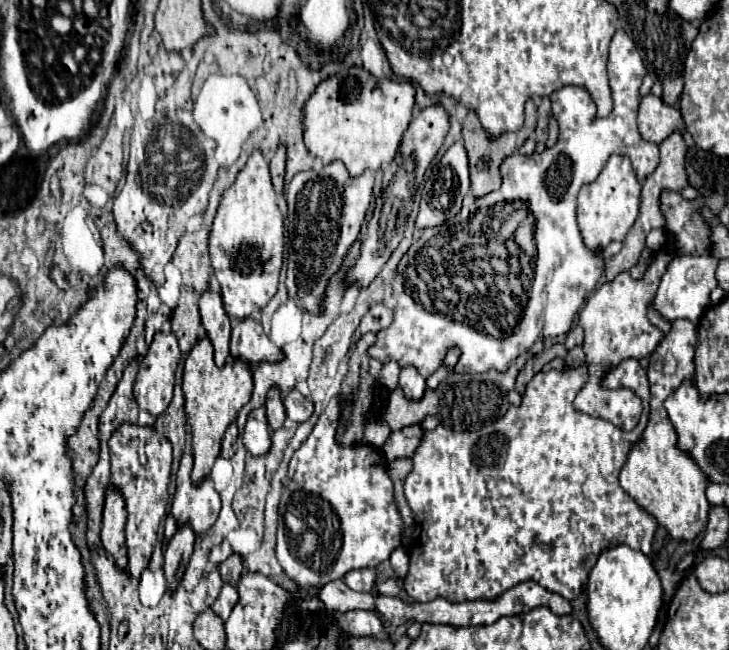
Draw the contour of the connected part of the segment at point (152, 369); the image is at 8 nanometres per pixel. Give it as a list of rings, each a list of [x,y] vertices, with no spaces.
[[[156,333],[154,341],[150,345],[148,355],[142,359],[138,377],[134,383],[134,397],[142,409],[146,409],[152,417],[158,417],[166,411],[166,407],[172,401],[172,389],[174,389],[174,373],[176,365],[180,361],[180,351],[178,351],[178,341],[172,333]]]

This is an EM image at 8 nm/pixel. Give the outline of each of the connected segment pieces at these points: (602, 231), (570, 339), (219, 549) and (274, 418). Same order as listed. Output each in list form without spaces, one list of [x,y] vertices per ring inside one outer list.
[[[612,155],[604,165],[602,173],[596,177],[596,181],[582,187],[578,195],[578,225],[584,243],[592,249],[600,249],[606,247],[610,241],[624,239],[638,217],[640,193],[642,185],[634,173],[630,159],[624,155]]]
[[[576,325],[568,331],[564,345],[566,345],[566,349],[572,349],[572,347],[579,346],[580,343],[582,343],[582,328]]]
[[[222,541],[220,545],[216,545],[212,551],[210,551],[210,563],[216,563],[216,565],[220,565],[226,557],[230,557],[232,555],[232,549],[230,549],[230,545],[228,545],[228,541]]]
[[[270,389],[268,397],[266,397],[266,419],[272,431],[276,431],[278,427],[282,427],[286,413],[284,413],[284,405],[282,405],[282,395],[278,389]]]

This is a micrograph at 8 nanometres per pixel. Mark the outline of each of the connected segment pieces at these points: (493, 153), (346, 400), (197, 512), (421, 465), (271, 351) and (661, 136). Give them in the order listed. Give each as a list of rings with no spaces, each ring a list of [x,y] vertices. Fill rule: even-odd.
[[[530,99],[526,103],[526,121],[524,121],[524,127],[516,133],[510,133],[510,135],[502,135],[502,139],[488,139],[486,133],[482,131],[482,125],[478,123],[478,117],[474,113],[468,113],[466,121],[464,121],[464,127],[462,127],[462,135],[464,135],[464,147],[466,147],[466,153],[468,153],[468,161],[470,161],[470,191],[472,191],[472,197],[484,197],[486,193],[490,191],[496,191],[500,185],[502,185],[502,171],[500,171],[500,165],[506,157],[514,155],[516,147],[520,147],[528,135],[534,131],[536,127],[536,105],[534,101]]]
[[[366,333],[358,339],[358,343],[354,345],[354,349],[350,351],[350,361],[348,361],[348,373],[346,379],[340,385],[338,397],[342,401],[340,407],[340,423],[338,423],[338,431],[336,431],[336,443],[350,447],[356,443],[362,443],[362,431],[364,431],[364,423],[370,415],[370,405],[372,405],[372,391],[370,387],[374,387],[374,383],[378,381],[378,373],[382,363],[378,359],[372,359],[368,355],[368,349],[376,343],[376,333]]]
[[[186,451],[176,473],[172,515],[176,517],[178,525],[188,523],[196,535],[202,535],[202,531],[208,531],[218,517],[220,495],[214,489],[214,481],[210,477],[204,477],[204,481],[198,485],[190,479],[192,465],[194,457],[190,451]]]
[[[626,359],[626,363],[620,363],[614,371],[610,371],[610,375],[606,375],[604,385],[608,389],[620,389],[620,387],[628,387],[632,389],[640,399],[642,399],[642,417],[640,423],[632,429],[632,431],[622,431],[620,427],[616,427],[614,423],[600,419],[600,417],[588,417],[586,413],[580,413],[572,407],[572,401],[576,397],[576,393],[582,389],[582,385],[586,383],[586,367],[576,367],[570,369],[566,367],[564,371],[548,371],[548,373],[536,373],[534,379],[528,383],[526,393],[522,395],[522,403],[518,407],[510,407],[508,413],[498,419],[496,423],[492,423],[490,427],[484,427],[480,431],[452,431],[446,429],[442,425],[438,425],[434,431],[426,431],[418,449],[412,455],[412,471],[406,477],[404,483],[404,493],[408,499],[408,505],[414,513],[414,539],[412,539],[412,547],[410,547],[410,571],[404,579],[404,589],[406,593],[414,599],[414,601],[432,601],[436,597],[444,597],[448,601],[474,601],[474,599],[496,599],[500,597],[504,591],[512,589],[514,585],[518,585],[520,581],[536,581],[542,587],[546,587],[548,591],[554,591],[566,599],[576,599],[580,593],[586,591],[586,581],[588,581],[588,571],[594,565],[594,559],[598,559],[598,551],[602,551],[602,547],[614,547],[614,543],[626,543],[628,547],[634,547],[636,551],[642,551],[644,555],[650,555],[650,547],[652,547],[652,537],[654,531],[658,527],[658,521],[646,511],[642,509],[618,483],[618,473],[620,473],[620,465],[622,459],[626,459],[626,451],[630,451],[630,447],[638,441],[638,435],[642,435],[646,423],[648,423],[648,401],[650,401],[650,391],[648,391],[648,379],[646,379],[646,371],[640,367],[640,363],[636,359]],[[540,543],[550,543],[550,549],[544,551],[540,547]]]
[[[246,317],[232,327],[230,355],[242,357],[252,363],[282,359],[282,351],[268,339],[260,321],[256,321],[252,317]]]
[[[648,93],[640,101],[638,131],[650,143],[662,143],[672,133],[686,133],[684,119],[676,107],[666,105],[660,97]]]

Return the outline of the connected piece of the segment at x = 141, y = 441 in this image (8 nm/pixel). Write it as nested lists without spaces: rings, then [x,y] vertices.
[[[122,425],[110,439],[110,461],[112,461],[112,481],[122,493],[128,511],[126,523],[126,547],[128,547],[128,573],[132,579],[140,579],[140,573],[148,567],[156,531],[166,515],[168,507],[168,483],[172,465],[172,447],[154,431],[154,427]]]

